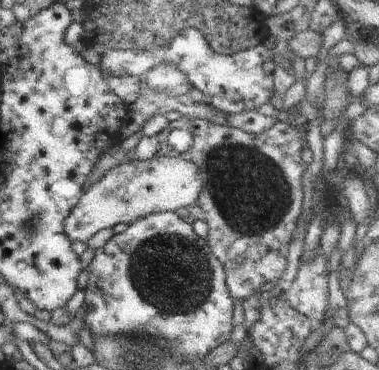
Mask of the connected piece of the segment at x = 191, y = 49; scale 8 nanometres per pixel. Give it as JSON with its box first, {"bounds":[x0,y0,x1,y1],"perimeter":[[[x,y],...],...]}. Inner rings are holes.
{"bounds":[101,27,277,115],"perimeter":[[[189,27],[183,29],[171,42],[163,43],[157,48],[151,48],[150,50],[110,50],[101,55],[101,69],[109,73],[110,76],[124,77],[132,75],[140,78],[141,81],[143,81],[147,72],[162,64],[173,65],[179,72],[182,72],[188,83],[203,95],[205,104],[227,115],[237,115],[244,111],[257,111],[262,105],[270,103],[274,93],[273,71],[277,63],[274,62],[271,51],[260,44],[258,47],[231,56],[221,56],[209,48],[207,41],[203,39],[203,35],[199,31],[189,29]]]}

